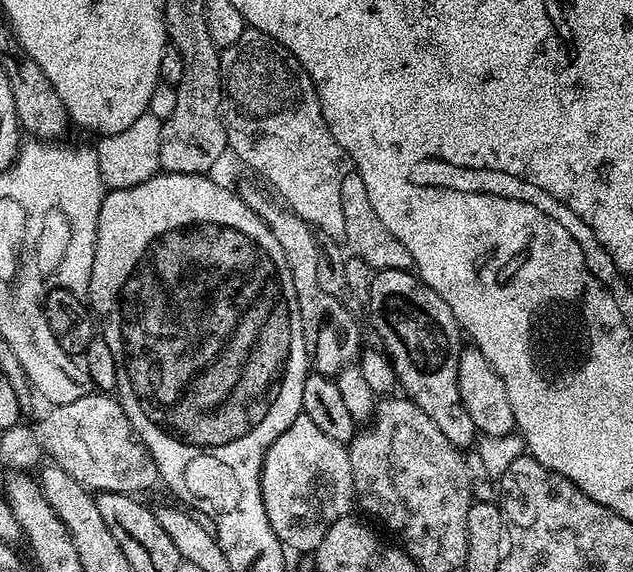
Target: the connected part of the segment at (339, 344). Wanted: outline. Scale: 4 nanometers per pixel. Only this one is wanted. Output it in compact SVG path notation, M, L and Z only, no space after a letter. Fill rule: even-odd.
M255 185L238 186L237 192L239 198L266 223L269 231L273 231L273 239L277 239L277 243L281 243L281 251L285 251L285 263L289 263L289 275L293 275L297 307L301 311L301 327L310 368L326 377L338 377L342 369L358 362L365 342L359 334L359 325L355 322L354 315L343 306L344 302L321 291L321 279L317 279L321 241L316 230L280 204L270 192L262 193Z

